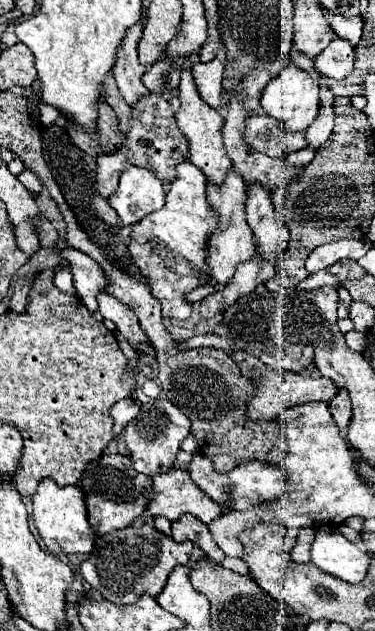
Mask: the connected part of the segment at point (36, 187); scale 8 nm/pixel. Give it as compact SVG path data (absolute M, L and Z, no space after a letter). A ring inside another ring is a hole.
M24 171L22 175L18 175L18 181L30 191L30 193L40 193L42 191L42 183L40 183L40 179L32 173L32 171Z

